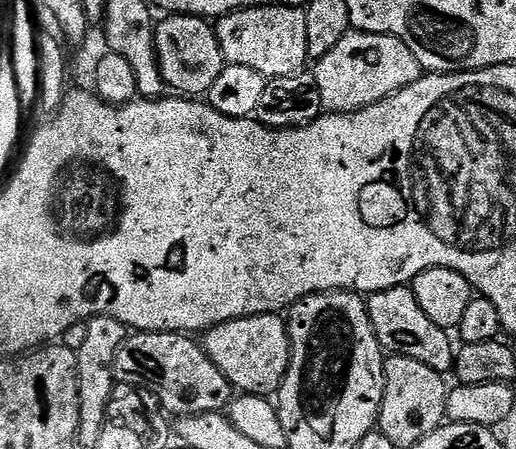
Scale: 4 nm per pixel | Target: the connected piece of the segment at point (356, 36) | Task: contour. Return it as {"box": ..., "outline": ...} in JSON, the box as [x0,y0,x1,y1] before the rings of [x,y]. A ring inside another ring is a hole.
{"box":[314,30,422,112],"outline":[[[352,30],[326,56],[315,59],[314,73],[320,104],[328,112],[351,112],[388,98],[394,92],[417,82],[422,76],[420,62],[395,34],[375,34]]]}

